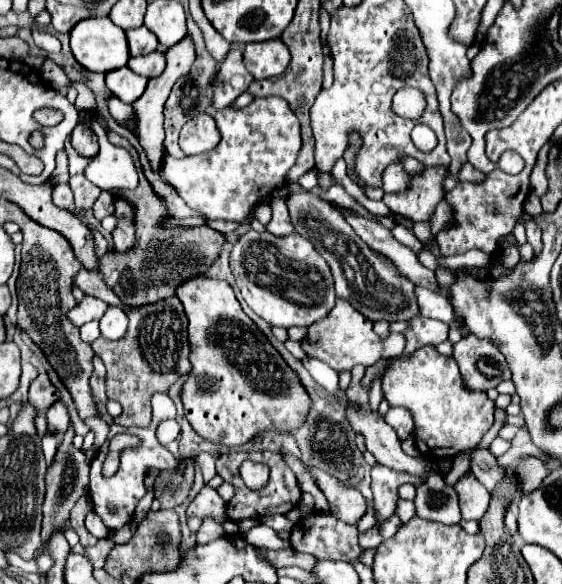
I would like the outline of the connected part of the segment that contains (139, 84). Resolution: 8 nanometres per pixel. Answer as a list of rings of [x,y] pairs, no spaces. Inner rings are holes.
[[[128,66],[112,70],[112,72],[106,74],[106,86],[108,86],[108,90],[116,98],[120,98],[122,102],[126,102],[126,104],[136,102],[144,94],[146,82],[148,82],[148,78],[144,78],[140,74],[134,74]]]

